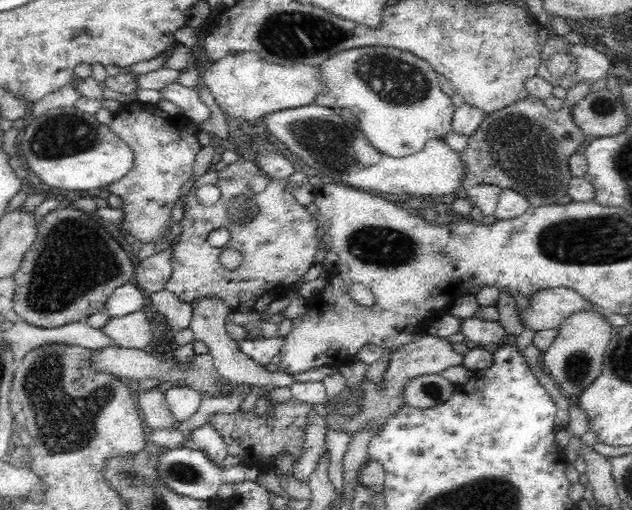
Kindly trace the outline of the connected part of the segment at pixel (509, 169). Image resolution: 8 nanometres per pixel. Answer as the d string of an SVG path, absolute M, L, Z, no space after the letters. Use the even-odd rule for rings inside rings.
M587 82L571 86L564 106L556 112L550 112L544 100L528 95L486 114L460 152L466 165L467 183L480 181L481 185L514 189L524 195L533 207L555 204L569 189L571 174L567 157L577 152L577 147L585 141L583 132L571 118L569 107L589 94L589 87Z

